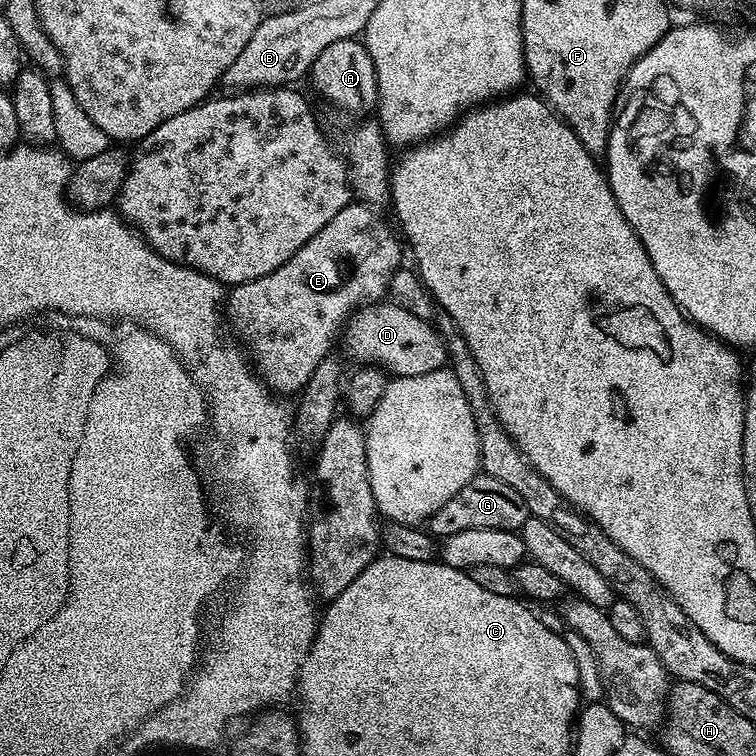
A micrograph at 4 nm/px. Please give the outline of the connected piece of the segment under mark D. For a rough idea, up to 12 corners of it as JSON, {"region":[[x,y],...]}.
{"region":[[391,302],[357,308],[342,344],[393,377],[448,364],[429,321]]}

